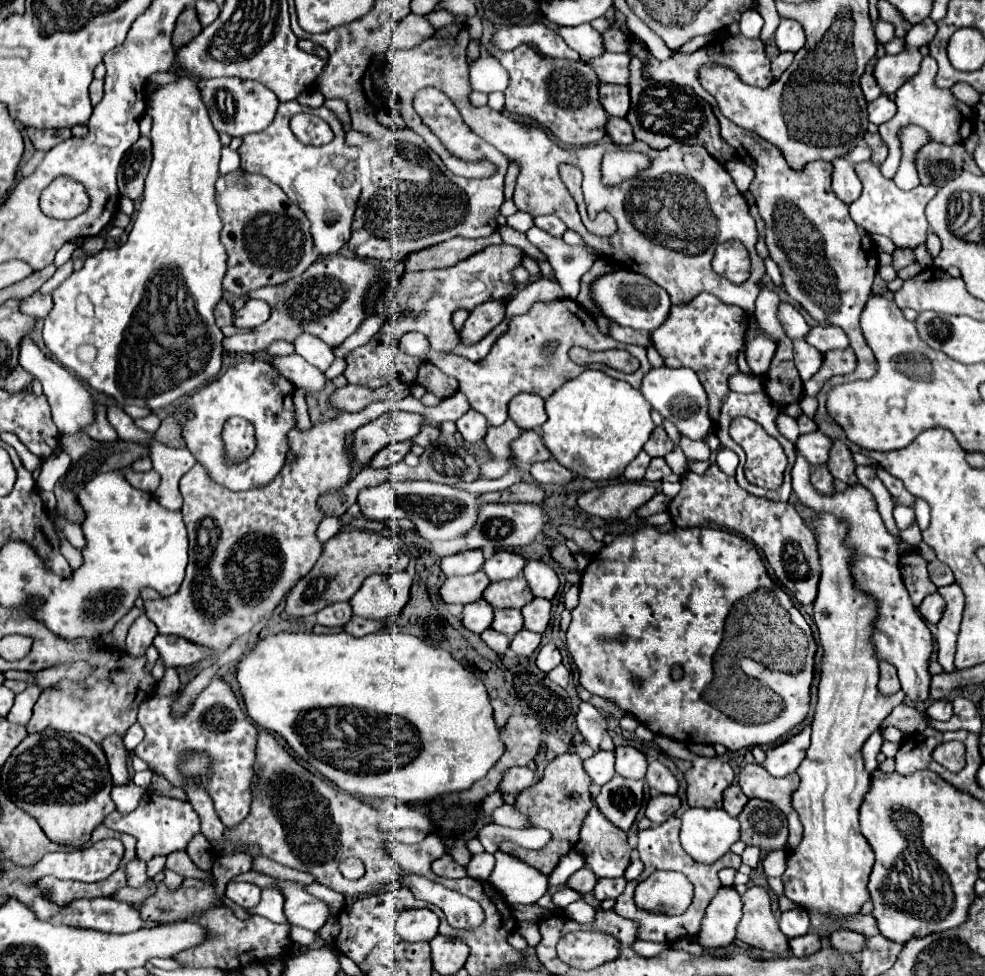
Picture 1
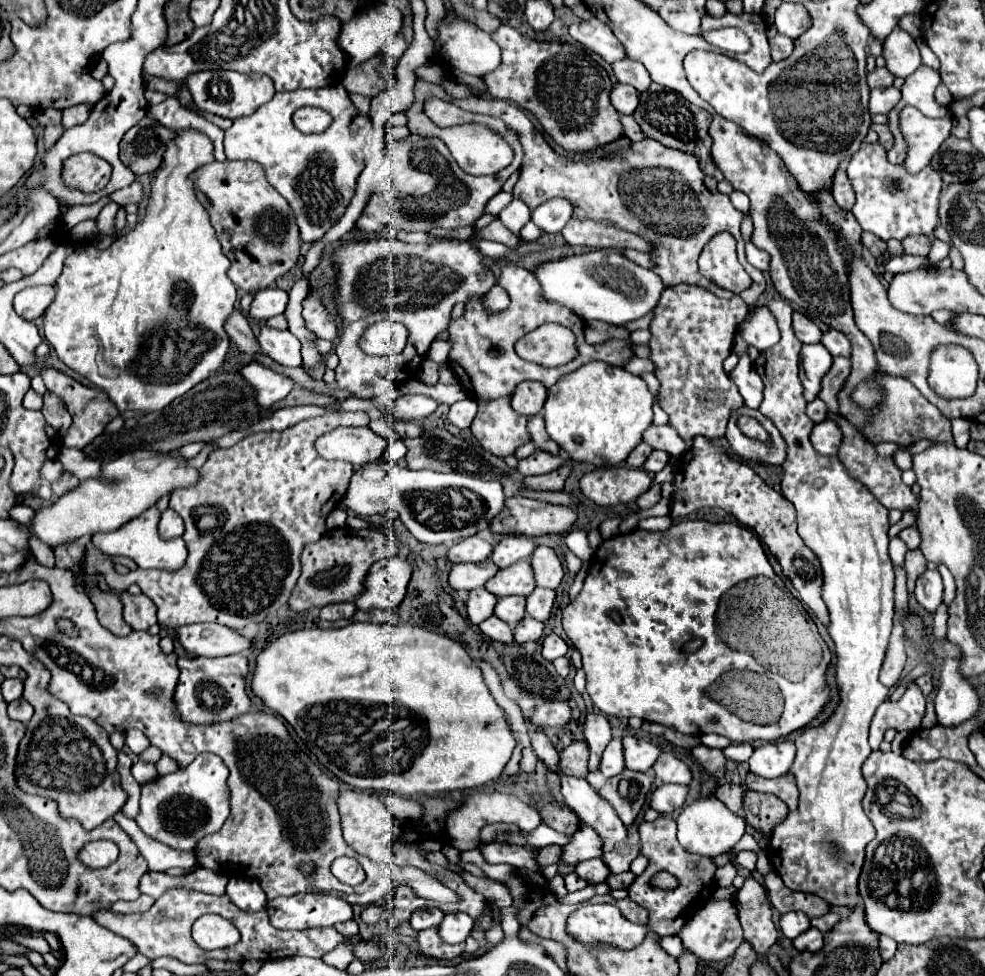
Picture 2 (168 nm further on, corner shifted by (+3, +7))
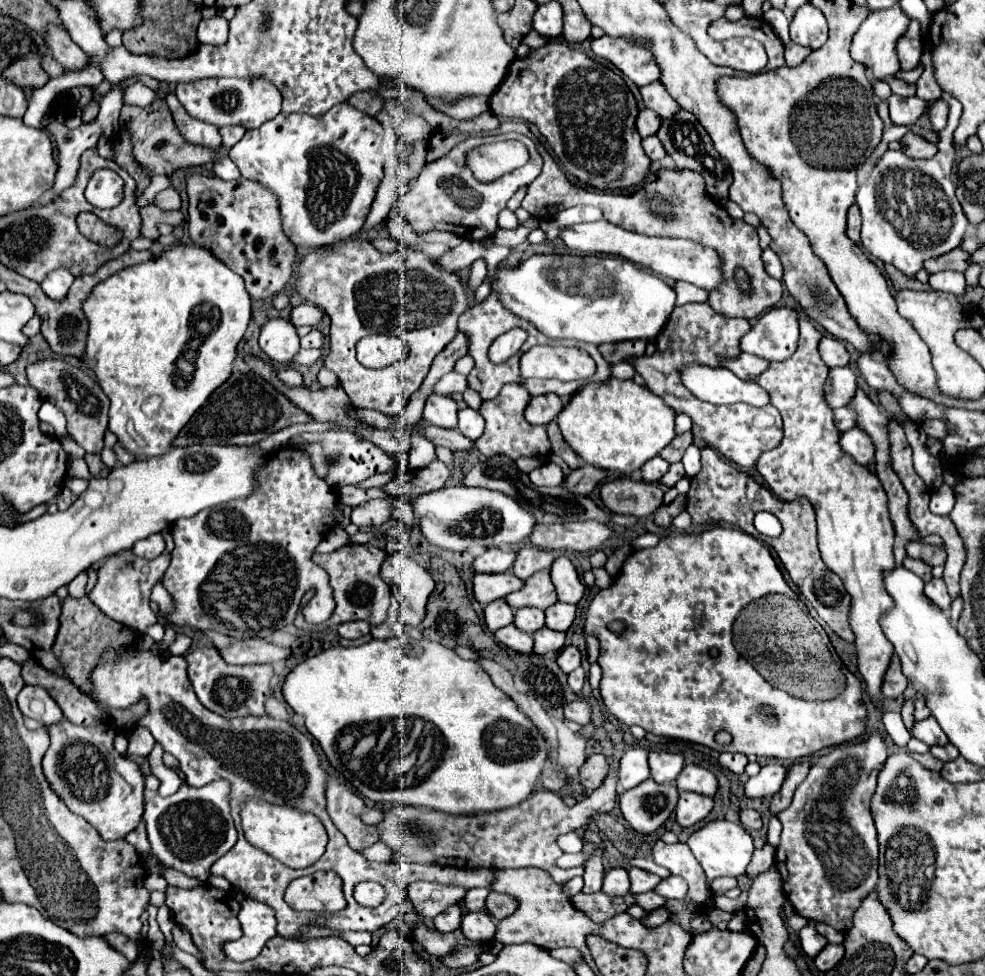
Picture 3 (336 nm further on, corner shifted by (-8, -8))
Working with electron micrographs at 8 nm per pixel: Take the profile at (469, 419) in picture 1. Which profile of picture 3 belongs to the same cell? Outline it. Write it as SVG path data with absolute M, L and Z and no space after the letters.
M464 408L464 410L458 412L458 430L466 438L476 442L482 436L482 432L484 432L484 418L476 410Z

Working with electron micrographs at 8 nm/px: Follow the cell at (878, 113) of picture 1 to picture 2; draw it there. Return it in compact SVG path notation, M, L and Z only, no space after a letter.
M885 87L885 89L873 89L869 109L871 113L889 113L897 101L901 99L901 91L897 87Z

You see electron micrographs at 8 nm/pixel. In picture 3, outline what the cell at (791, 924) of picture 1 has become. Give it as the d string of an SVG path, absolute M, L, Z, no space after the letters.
M804 926L804 928L798 932L798 938L800 938L802 952L804 952L806 956L810 956L810 958L814 958L814 956L828 944L828 940L824 940L824 936L820 936L814 926Z

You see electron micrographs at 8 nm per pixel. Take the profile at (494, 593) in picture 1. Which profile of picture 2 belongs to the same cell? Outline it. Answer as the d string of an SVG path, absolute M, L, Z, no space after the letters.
M523 559L523 561L517 561L515 565L511 565L511 567L501 569L493 579L487 581L485 587L497 597L505 597L505 595L527 597L527 595L531 595L531 591L535 589L531 561Z

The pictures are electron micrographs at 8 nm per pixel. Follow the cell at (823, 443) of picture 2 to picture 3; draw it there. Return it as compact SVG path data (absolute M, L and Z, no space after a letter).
M850 428L846 432L840 434L840 448L844 454L852 456L856 464L868 464L868 460L874 458L874 448L872 448L872 440L868 440L868 436L864 436L864 432L860 432L860 428Z

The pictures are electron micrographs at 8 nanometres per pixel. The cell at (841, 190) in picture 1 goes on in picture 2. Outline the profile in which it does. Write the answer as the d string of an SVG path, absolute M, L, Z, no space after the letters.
M841 167L837 173L835 173L835 177L833 177L833 199L835 199L835 203L841 207L841 209L845 209L845 211L851 211L851 207L855 205L855 193L853 193L853 189L851 189L851 181L849 181L849 177L847 177L847 173L845 173L845 169Z

